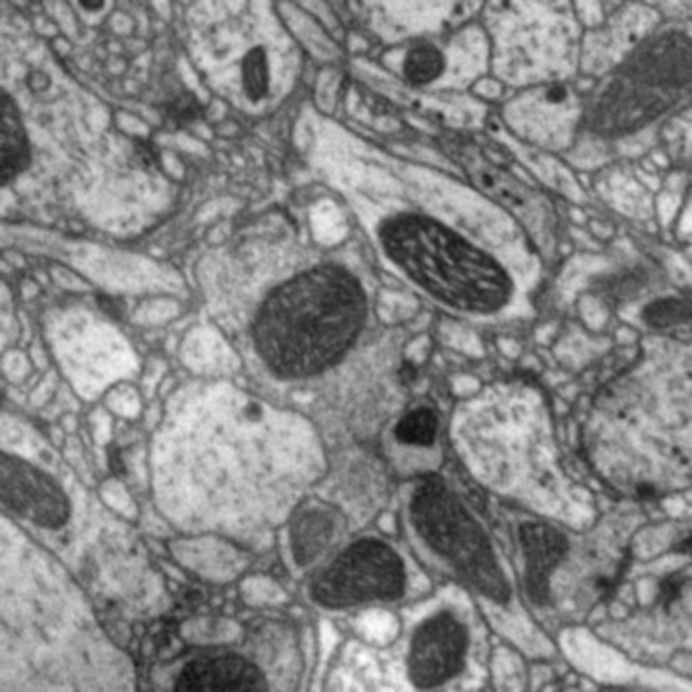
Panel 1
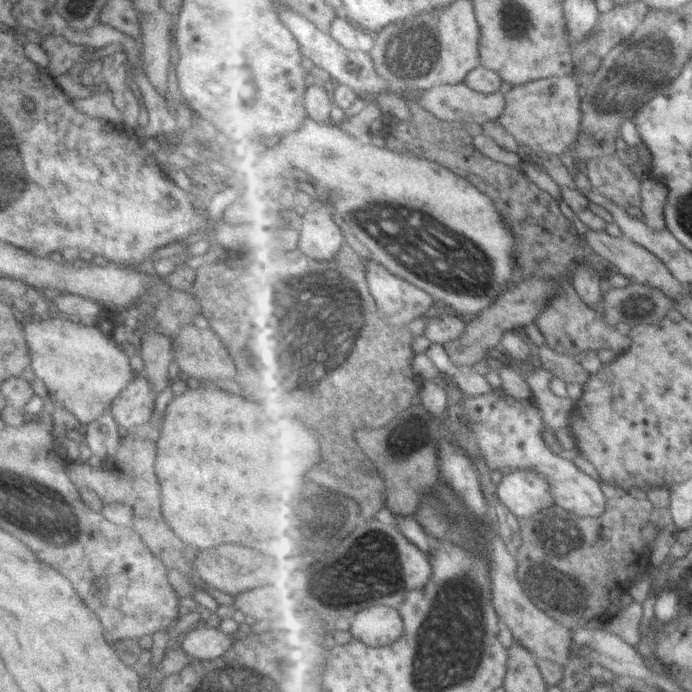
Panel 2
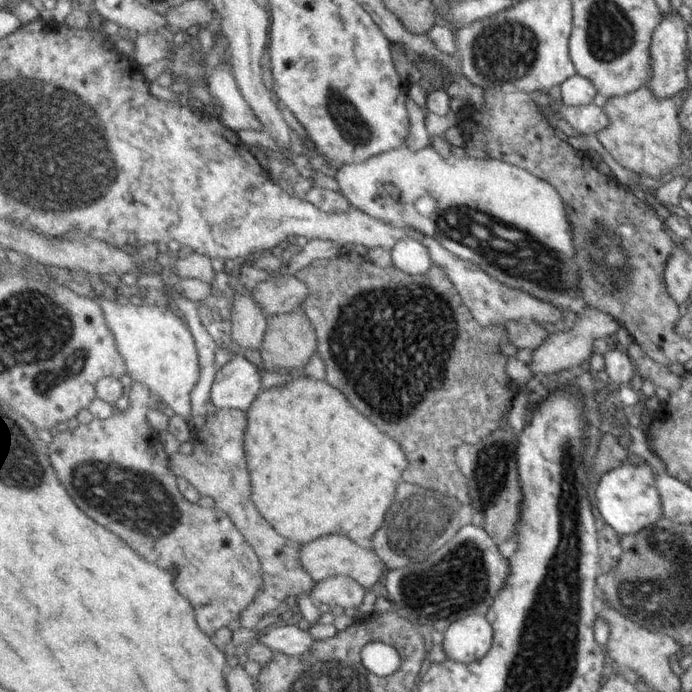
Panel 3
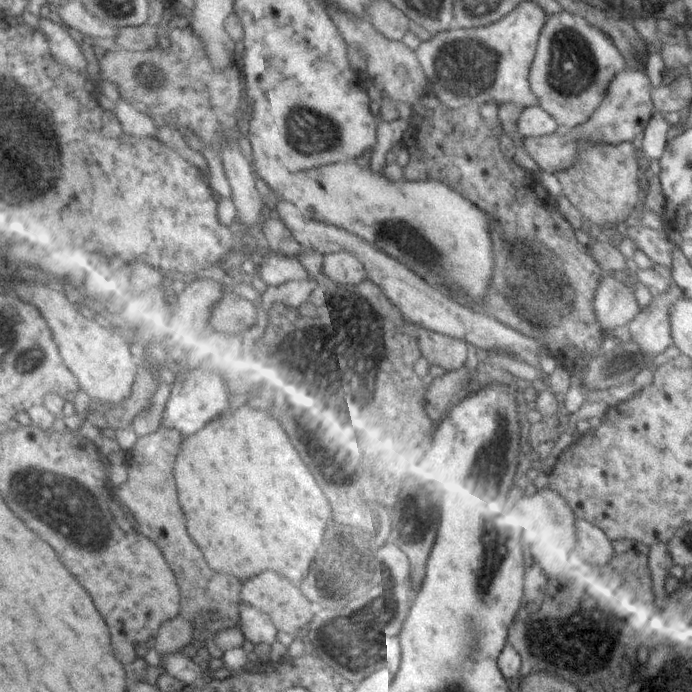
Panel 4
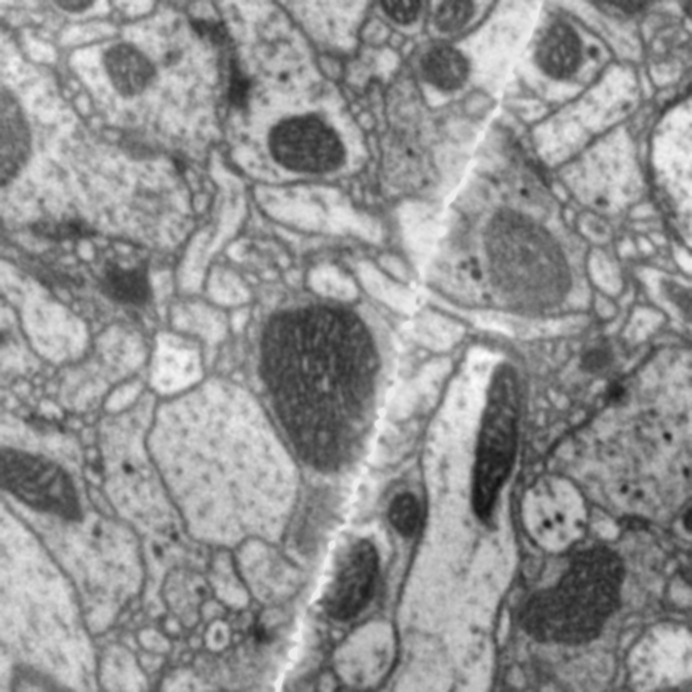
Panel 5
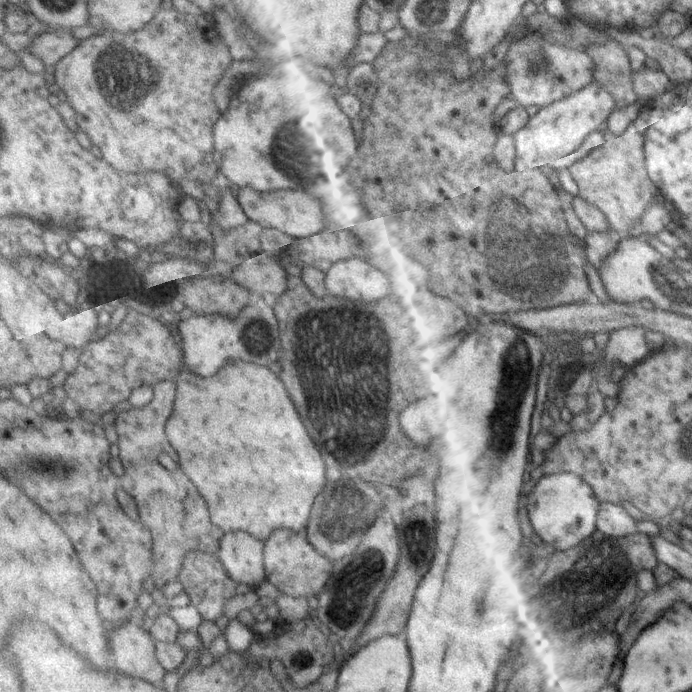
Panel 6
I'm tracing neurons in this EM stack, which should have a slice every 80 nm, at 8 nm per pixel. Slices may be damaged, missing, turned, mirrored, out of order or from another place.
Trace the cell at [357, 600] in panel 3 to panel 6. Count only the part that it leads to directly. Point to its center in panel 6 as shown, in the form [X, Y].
[243, 555]

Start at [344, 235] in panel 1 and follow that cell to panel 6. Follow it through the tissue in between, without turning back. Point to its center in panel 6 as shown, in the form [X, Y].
[354, 280]

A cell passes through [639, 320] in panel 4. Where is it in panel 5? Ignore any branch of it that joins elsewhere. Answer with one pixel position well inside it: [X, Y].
[644, 321]

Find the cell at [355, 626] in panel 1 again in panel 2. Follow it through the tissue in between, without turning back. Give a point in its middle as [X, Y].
[378, 626]

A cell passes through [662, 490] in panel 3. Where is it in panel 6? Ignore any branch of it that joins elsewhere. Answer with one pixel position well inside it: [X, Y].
[612, 520]

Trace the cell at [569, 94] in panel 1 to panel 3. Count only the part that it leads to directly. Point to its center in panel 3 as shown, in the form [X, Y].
[644, 136]

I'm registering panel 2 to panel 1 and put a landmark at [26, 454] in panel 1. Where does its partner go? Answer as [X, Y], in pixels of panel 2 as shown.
[32, 479]

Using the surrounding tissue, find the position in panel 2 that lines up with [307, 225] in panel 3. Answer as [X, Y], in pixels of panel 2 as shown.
[215, 230]

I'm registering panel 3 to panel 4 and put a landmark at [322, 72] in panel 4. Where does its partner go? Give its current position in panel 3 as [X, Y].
[363, 67]

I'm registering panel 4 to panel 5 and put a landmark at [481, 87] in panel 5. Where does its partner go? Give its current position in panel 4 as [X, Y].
[498, 81]

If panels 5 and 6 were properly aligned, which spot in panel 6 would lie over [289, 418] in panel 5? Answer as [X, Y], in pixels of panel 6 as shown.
[311, 411]

